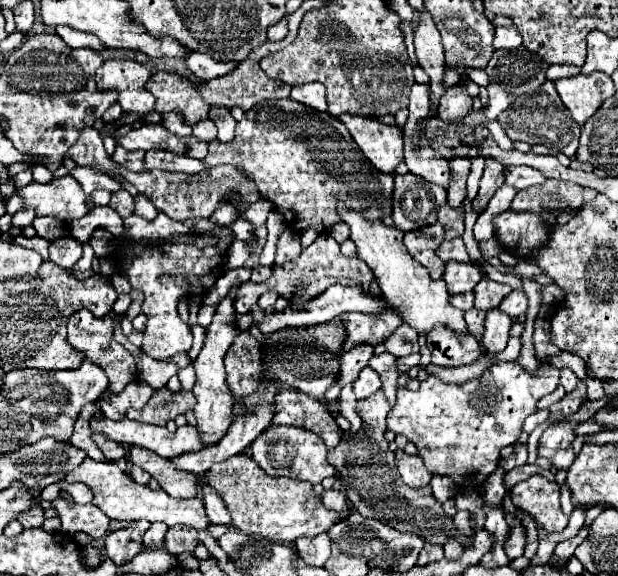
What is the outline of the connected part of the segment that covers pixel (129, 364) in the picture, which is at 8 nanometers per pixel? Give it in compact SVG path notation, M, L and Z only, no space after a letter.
M81 309L79 313L71 315L69 317L69 323L67 323L67 331L69 331L69 343L83 351L85 357L97 365L103 367L103 371L107 373L109 377L109 391L113 393L119 393L123 391L123 387L127 383L131 383L135 377L137 377L137 367L135 367L135 359L125 351L123 345L119 345L113 337L113 328L115 320L118 316L114 313L103 317L103 319L97 319L93 317L93 313L89 309Z

